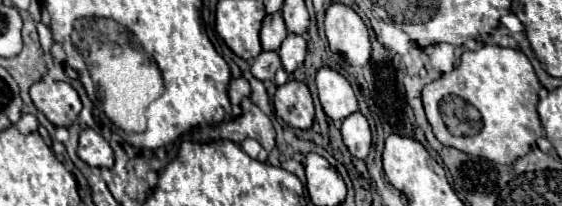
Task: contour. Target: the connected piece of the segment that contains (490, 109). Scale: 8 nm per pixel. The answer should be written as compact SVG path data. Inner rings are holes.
M483 45L477 51L465 51L459 65L451 73L445 73L437 81L425 85L421 99L427 121L431 123L435 137L443 145L455 147L469 155L491 159L495 163L511 165L519 157L527 155L535 141L543 135L543 125L535 109L539 89L541 83L533 73L529 59L521 51L497 45ZM445 95L461 95L461 99L469 99L469 103L473 103L473 107L481 111L481 135L473 135L473 139L457 139L457 135L449 135L445 127L439 127L441 111L437 111L437 103L441 103Z

